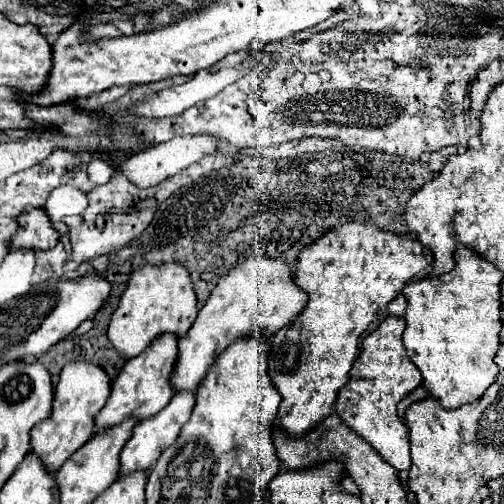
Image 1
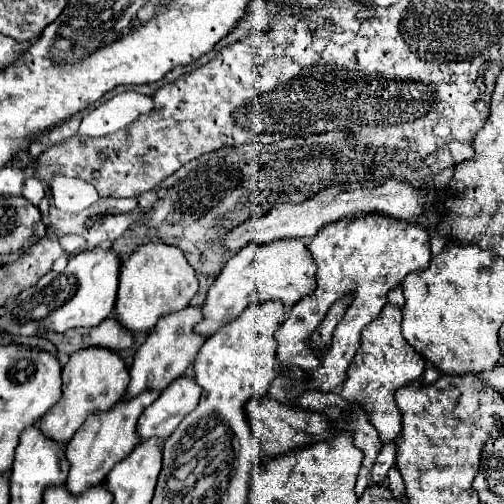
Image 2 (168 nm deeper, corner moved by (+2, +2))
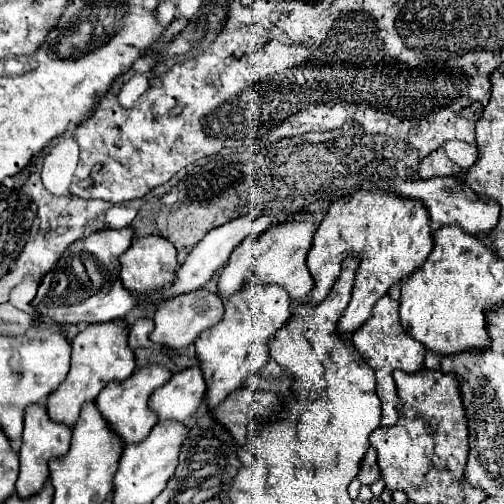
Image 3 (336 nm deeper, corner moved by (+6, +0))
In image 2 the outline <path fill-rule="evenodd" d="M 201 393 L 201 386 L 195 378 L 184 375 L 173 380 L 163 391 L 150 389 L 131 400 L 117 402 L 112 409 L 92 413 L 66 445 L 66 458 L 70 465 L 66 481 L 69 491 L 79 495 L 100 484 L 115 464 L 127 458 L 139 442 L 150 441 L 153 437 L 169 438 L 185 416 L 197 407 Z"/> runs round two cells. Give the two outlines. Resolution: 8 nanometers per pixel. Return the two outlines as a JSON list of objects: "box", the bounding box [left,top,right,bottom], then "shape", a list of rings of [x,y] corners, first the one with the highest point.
[{"box":[137,375,201,442],"shape":[[[184,375],[173,380],[141,413],[137,425],[139,442],[153,437],[169,438],[185,416],[197,407],[201,393],[195,378]]]},{"box":[66,389,159,495],"shape":[[[150,389],[138,394],[131,400],[117,402],[112,409],[104,412],[92,413],[82,428],[75,433],[72,441],[66,445],[66,458],[70,465],[69,475],[66,481],[67,488],[73,494],[79,495],[85,490],[100,484],[109,475],[109,471],[115,464],[127,458],[139,443],[137,425],[141,413],[157,400],[159,392]]]}]

